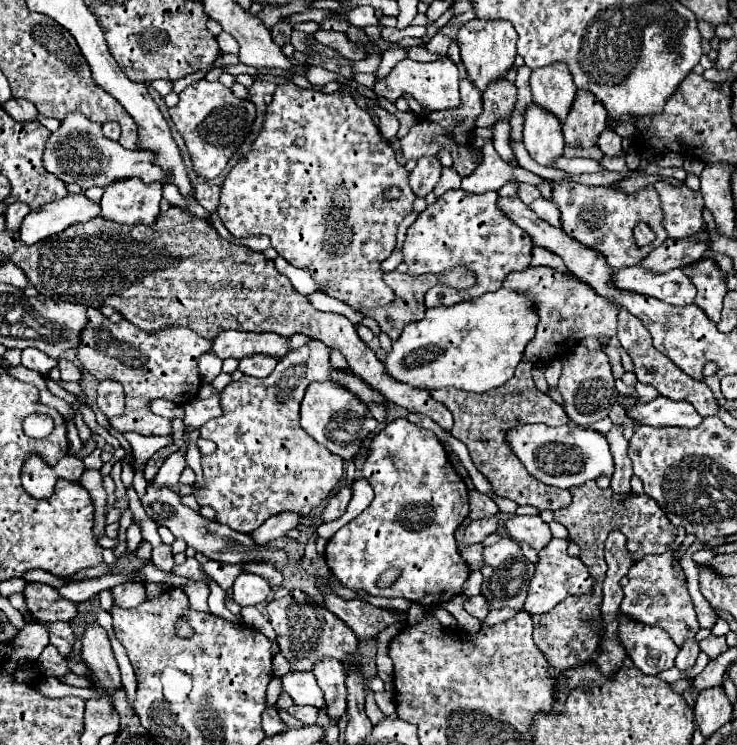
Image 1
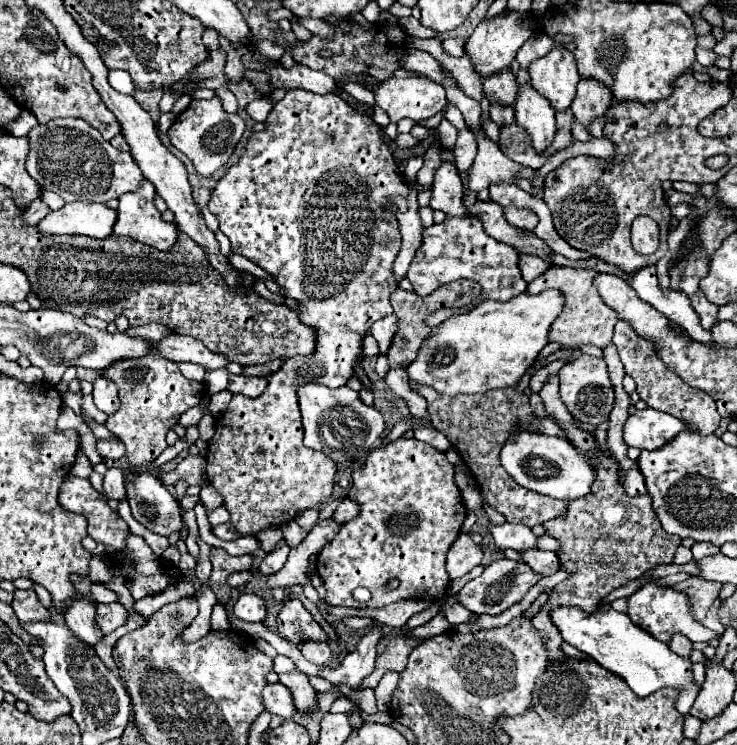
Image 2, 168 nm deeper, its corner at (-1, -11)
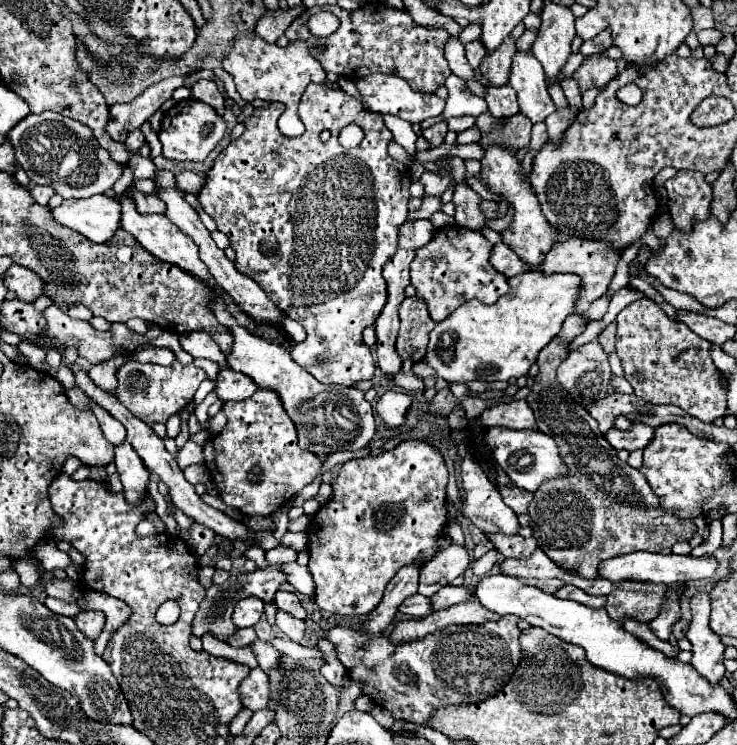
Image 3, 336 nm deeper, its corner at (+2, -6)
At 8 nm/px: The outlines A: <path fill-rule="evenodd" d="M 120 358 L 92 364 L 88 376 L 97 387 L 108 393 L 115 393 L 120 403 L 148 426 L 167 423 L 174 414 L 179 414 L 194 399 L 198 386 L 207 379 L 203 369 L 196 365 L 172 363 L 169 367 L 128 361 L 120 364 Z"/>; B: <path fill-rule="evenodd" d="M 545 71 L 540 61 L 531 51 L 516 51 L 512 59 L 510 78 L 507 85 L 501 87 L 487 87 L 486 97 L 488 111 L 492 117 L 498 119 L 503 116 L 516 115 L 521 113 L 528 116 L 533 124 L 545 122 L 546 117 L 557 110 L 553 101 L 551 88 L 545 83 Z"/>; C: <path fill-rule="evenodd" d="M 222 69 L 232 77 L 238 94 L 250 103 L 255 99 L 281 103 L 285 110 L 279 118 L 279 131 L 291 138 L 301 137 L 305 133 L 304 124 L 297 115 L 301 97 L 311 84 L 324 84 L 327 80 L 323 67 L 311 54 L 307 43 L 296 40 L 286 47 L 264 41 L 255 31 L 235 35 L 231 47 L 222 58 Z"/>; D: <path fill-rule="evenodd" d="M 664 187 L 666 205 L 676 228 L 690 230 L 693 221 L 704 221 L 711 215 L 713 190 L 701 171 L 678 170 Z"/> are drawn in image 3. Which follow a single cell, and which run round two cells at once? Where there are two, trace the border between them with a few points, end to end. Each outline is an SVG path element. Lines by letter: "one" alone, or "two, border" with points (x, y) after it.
A: two, border (121, 364), (116, 371), (115, 392)
B: two, border (508, 83), (516, 94), (516, 102), (521, 112)
C: one
D: one

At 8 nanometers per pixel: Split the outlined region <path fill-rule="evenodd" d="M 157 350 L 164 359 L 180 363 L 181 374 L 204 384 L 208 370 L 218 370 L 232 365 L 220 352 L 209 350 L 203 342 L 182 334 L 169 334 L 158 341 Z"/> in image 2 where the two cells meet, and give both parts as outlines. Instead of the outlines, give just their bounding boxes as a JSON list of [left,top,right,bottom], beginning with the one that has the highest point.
[[157,334,232,370],[180,362,207,384]]

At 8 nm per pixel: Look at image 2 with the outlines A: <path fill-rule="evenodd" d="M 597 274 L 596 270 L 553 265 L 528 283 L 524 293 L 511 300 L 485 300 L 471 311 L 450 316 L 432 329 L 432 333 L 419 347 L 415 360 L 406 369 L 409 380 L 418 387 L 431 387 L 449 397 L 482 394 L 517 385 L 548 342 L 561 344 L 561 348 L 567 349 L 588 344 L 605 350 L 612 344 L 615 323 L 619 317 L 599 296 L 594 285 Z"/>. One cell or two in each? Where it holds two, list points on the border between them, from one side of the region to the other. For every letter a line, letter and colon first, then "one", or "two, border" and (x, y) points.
A: two, border (524, 293), (535, 294), (550, 288), (561, 293), (562, 309), (549, 326), (548, 341)

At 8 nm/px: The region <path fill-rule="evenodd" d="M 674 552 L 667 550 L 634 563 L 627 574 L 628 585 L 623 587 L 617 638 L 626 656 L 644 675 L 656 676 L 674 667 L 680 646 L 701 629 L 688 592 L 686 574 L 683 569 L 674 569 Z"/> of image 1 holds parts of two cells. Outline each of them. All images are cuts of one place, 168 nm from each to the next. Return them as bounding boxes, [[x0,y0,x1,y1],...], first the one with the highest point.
[[620,550,700,647],[617,612,680,676]]

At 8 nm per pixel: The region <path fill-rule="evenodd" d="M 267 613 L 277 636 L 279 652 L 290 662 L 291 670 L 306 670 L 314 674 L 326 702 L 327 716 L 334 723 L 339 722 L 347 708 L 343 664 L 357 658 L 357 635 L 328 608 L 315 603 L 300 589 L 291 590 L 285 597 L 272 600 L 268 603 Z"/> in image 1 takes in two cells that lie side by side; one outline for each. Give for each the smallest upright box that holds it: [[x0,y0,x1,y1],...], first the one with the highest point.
[[268,589,359,672],[311,657,347,723]]

